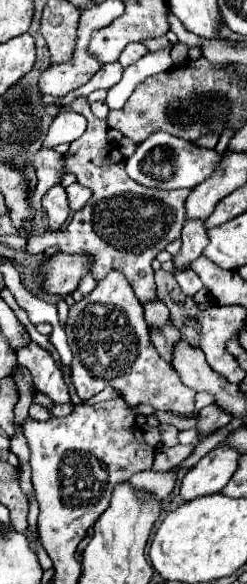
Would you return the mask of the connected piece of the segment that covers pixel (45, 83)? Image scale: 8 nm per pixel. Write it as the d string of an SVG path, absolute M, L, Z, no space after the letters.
M78 44L76 54L74 54L74 62L56 64L56 66L48 68L38 80L38 90L42 94L66 96L70 90L86 84L102 66L104 66L104 62L98 62L88 52L88 48L82 48Z

